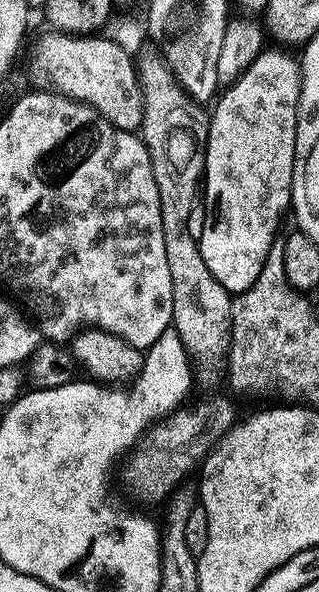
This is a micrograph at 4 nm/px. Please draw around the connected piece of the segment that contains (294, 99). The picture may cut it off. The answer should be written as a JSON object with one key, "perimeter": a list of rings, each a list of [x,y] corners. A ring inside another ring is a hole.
{"perimeter":[[[264,48],[257,56],[257,60],[253,60],[253,64],[249,64],[249,68],[240,78],[226,87],[227,90],[218,95],[217,101],[214,103],[215,111],[212,109],[209,114],[209,125],[207,127],[207,159],[205,160],[205,185],[202,187],[201,194],[205,199],[207,197],[207,211],[203,214],[203,227],[198,227],[197,241],[199,243],[199,251],[201,252],[201,260],[205,260],[205,268],[209,268],[209,272],[213,272],[213,276],[217,280],[217,284],[221,284],[227,289],[228,294],[234,296],[244,294],[244,292],[252,286],[257,280],[257,276],[261,276],[261,268],[265,264],[265,256],[269,256],[269,248],[277,241],[275,234],[279,230],[279,221],[283,218],[283,213],[288,213],[291,205],[291,185],[293,184],[293,164],[295,163],[295,141],[297,140],[297,120],[299,119],[299,97],[301,96],[301,86],[303,84],[303,72],[301,62],[298,57],[295,58],[291,54],[286,54],[283,50],[271,50]]]}

